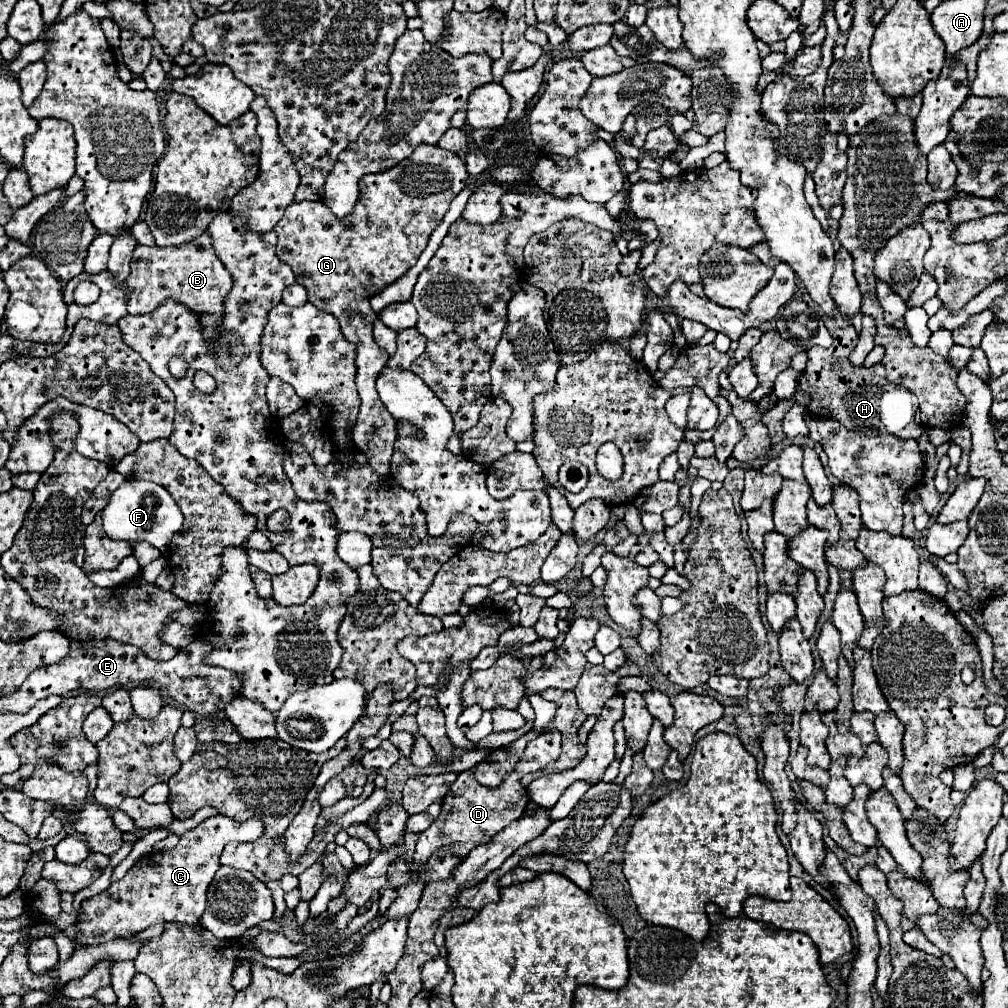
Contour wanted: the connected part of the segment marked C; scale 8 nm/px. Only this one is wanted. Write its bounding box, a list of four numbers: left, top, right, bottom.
[77,815,263,945]

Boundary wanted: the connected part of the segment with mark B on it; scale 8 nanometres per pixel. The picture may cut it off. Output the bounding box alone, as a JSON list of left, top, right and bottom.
[127,231,233,339]

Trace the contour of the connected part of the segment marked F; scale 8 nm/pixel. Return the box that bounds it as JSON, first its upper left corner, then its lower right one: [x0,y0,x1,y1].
[103,479,183,551]

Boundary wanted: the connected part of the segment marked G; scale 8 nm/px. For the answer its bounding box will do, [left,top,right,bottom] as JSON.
[275,145,469,475]

